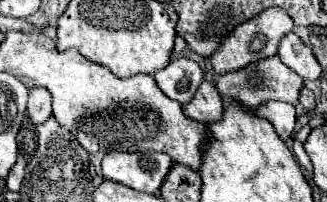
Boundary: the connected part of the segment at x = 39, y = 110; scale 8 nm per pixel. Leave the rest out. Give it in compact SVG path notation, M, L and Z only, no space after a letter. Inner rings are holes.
M30 88L28 116L34 124L40 124L52 116L52 96L46 88Z

